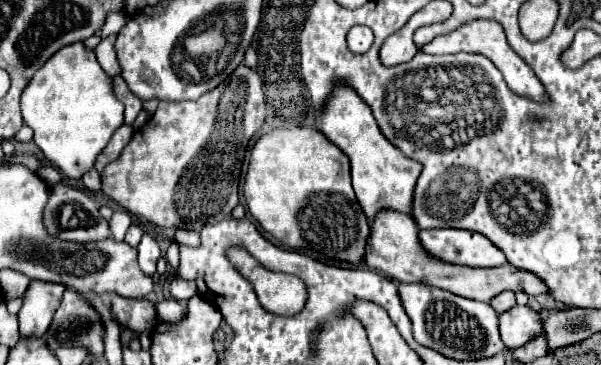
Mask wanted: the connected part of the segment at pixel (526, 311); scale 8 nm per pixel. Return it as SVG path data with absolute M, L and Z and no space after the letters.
M516 305L500 315L500 335L508 349L516 349L524 345L540 331L542 331L540 315L528 305Z

